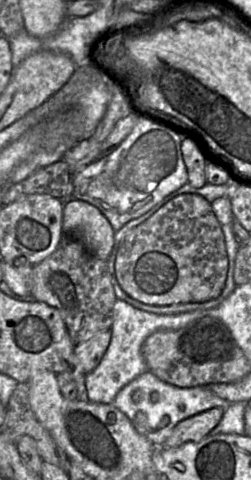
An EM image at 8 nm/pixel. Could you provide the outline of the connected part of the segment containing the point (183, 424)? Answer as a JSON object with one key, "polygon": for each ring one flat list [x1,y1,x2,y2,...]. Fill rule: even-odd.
{"polygon":[[215,407,180,421,161,447,175,448,202,440,219,424,224,412,223,408]]}

